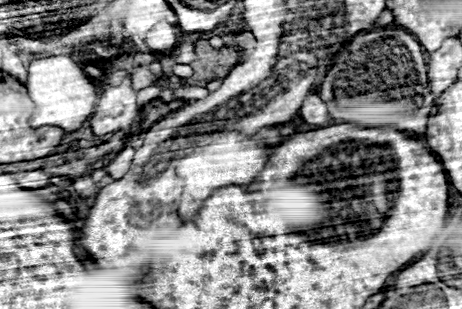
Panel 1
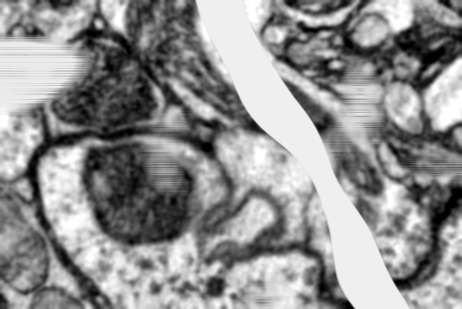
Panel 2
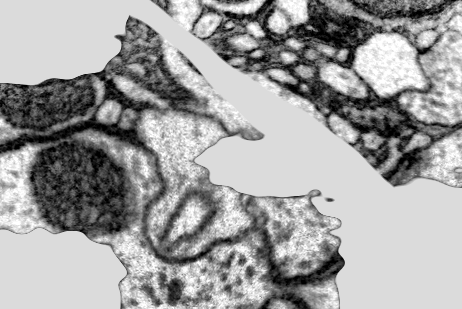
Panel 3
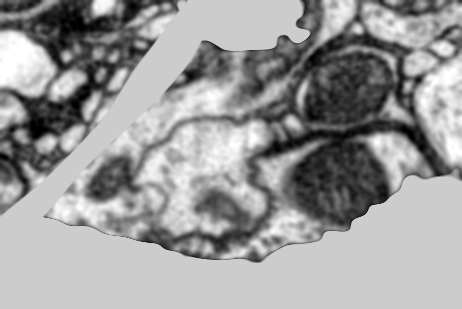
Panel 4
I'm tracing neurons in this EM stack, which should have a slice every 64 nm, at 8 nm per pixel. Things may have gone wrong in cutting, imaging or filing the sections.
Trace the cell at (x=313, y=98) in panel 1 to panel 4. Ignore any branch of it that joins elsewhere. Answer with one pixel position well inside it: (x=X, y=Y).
(x=290, y=120)

